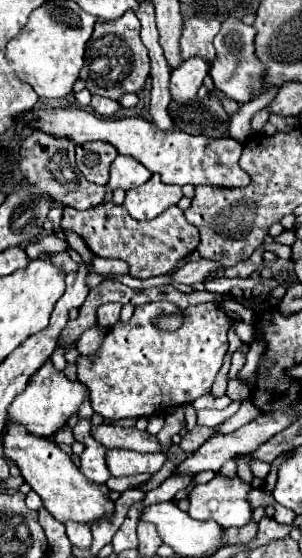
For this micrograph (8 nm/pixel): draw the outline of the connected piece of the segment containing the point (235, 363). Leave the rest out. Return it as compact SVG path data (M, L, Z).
M243 343L241 347L232 355L231 367L228 373L230 378L236 378L239 371L246 362L246 355L249 350L249 344Z

